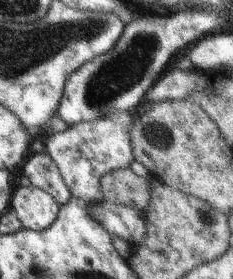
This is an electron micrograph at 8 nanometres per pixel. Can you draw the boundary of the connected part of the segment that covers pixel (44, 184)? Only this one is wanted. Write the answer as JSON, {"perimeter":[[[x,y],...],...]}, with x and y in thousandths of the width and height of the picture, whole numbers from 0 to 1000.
{"perimeter":[[[133,545],[103,573],[86,613],[120,631],[137,670],[180,677],[227,703],[258,746],[305,720],[300,677],[283,667],[245,588],[206,548]]]}

